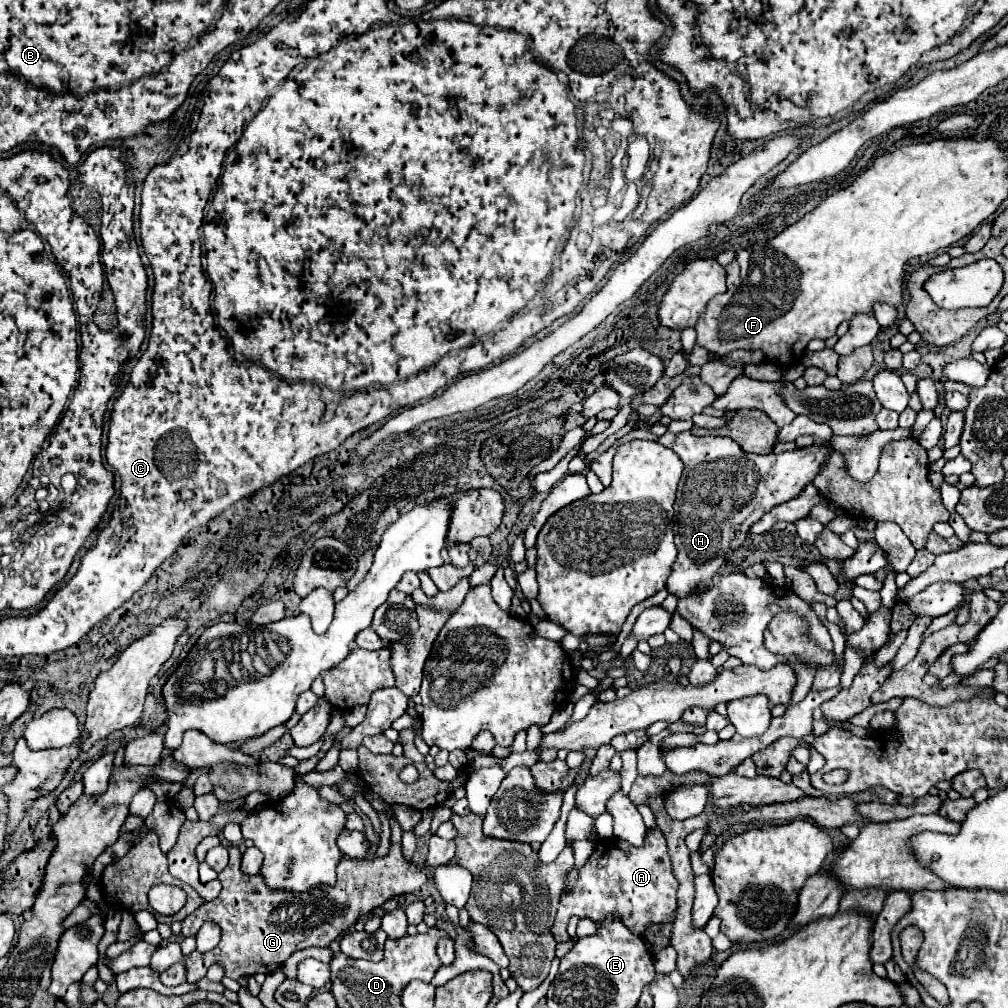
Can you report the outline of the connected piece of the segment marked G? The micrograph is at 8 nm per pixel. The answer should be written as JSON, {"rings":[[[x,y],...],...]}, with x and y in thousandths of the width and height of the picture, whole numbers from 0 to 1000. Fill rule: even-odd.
{"rings":[[[389,814],[389,840],[385,850],[371,850],[369,854],[355,852],[339,852],[335,858],[335,874],[333,880],[321,880],[315,890],[312,886],[304,886],[302,890],[294,890],[288,884],[266,884],[262,880],[262,872],[258,868],[244,868],[238,864],[238,844],[236,840],[228,840],[228,856],[216,868],[220,876],[220,886],[212,892],[196,900],[181,914],[181,928],[187,930],[194,926],[200,916],[212,914],[220,920],[220,932],[216,939],[208,945],[190,943],[183,949],[185,973],[198,973],[210,955],[218,955],[222,959],[222,967],[228,971],[248,969],[254,965],[270,965],[282,957],[282,953],[296,941],[304,939],[325,939],[339,924],[355,914],[355,910],[365,908],[371,900],[383,896],[387,890],[411,886],[425,874],[425,862],[442,858],[450,846],[450,834],[442,834],[435,828],[427,832],[425,852],[421,858],[403,854],[397,844],[399,822],[395,814]]]}

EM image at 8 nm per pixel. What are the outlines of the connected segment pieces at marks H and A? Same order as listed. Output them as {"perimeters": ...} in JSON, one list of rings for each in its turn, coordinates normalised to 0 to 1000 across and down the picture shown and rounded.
{"perimeters":[[[[632,425],[587,457],[585,465],[595,473],[599,483],[603,483],[607,477],[607,457],[611,445],[630,436],[653,438],[655,441],[665,443],[679,459],[679,469],[671,487],[671,507],[667,515],[673,553],[667,561],[667,570],[661,576],[663,588],[669,588],[673,592],[679,592],[687,584],[700,580],[724,549],[728,527],[736,525],[736,519],[742,519],[744,513],[752,517],[766,503],[792,493],[796,485],[813,469],[813,463],[825,449],[825,443],[821,439],[815,439],[774,451],[746,451],[736,447],[734,441],[724,434],[692,434],[687,428],[671,432],[659,430],[657,434],[651,434],[646,429]]],[[[655,824],[643,826],[637,840],[629,840],[623,834],[609,830],[595,832],[589,836],[589,846],[583,850],[579,860],[573,862],[571,878],[567,882],[560,880],[552,914],[548,918],[548,928],[554,936],[560,936],[563,934],[562,920],[565,910],[581,910],[589,916],[597,916],[607,908],[615,912],[629,928],[637,930],[645,918],[667,912],[671,904],[671,884],[673,874],[667,866],[663,840]]]]}

